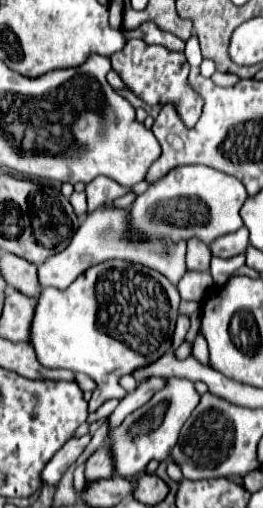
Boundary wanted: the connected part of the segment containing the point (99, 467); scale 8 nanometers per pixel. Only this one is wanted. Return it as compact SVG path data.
M103 445L99 451L95 451L87 463L85 463L85 471L87 471L87 481L95 481L101 477L113 477L113 449L109 449L111 445Z

